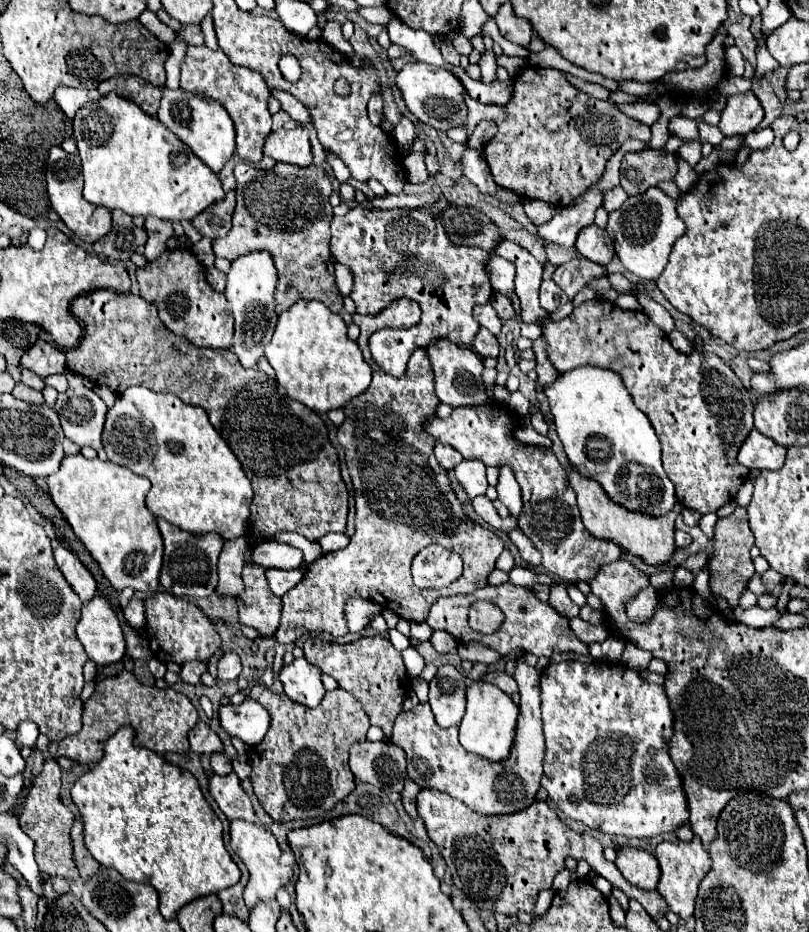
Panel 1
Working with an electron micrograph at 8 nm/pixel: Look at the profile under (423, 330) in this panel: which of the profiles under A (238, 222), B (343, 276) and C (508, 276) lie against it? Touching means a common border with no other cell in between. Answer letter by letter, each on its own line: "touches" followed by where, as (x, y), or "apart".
A: touches (329, 240)
B: touches (351, 274)
C: touches (488, 272)

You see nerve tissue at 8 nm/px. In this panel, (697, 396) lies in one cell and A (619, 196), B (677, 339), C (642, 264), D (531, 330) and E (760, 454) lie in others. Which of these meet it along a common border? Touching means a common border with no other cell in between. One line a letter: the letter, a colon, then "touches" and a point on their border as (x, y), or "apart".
A: apart
B: touches (675, 348)
C: apart
D: touches (542, 328)
E: touches (739, 449)

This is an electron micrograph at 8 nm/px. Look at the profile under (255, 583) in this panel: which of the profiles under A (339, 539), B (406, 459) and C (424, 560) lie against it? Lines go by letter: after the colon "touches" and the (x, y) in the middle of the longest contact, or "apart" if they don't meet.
A: apart
B: touches (280, 617)
C: apart

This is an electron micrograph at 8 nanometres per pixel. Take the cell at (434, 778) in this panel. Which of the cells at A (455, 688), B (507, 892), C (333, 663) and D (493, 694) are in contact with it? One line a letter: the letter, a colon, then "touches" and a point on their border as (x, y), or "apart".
A: touches (435, 719)
B: touches (474, 810)
C: touches (393, 725)
D: touches (484, 756)

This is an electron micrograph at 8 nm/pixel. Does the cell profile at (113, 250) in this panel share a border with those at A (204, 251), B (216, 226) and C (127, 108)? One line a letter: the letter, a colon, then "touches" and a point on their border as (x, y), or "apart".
A: apart
B: apart
C: touches (122, 211)

